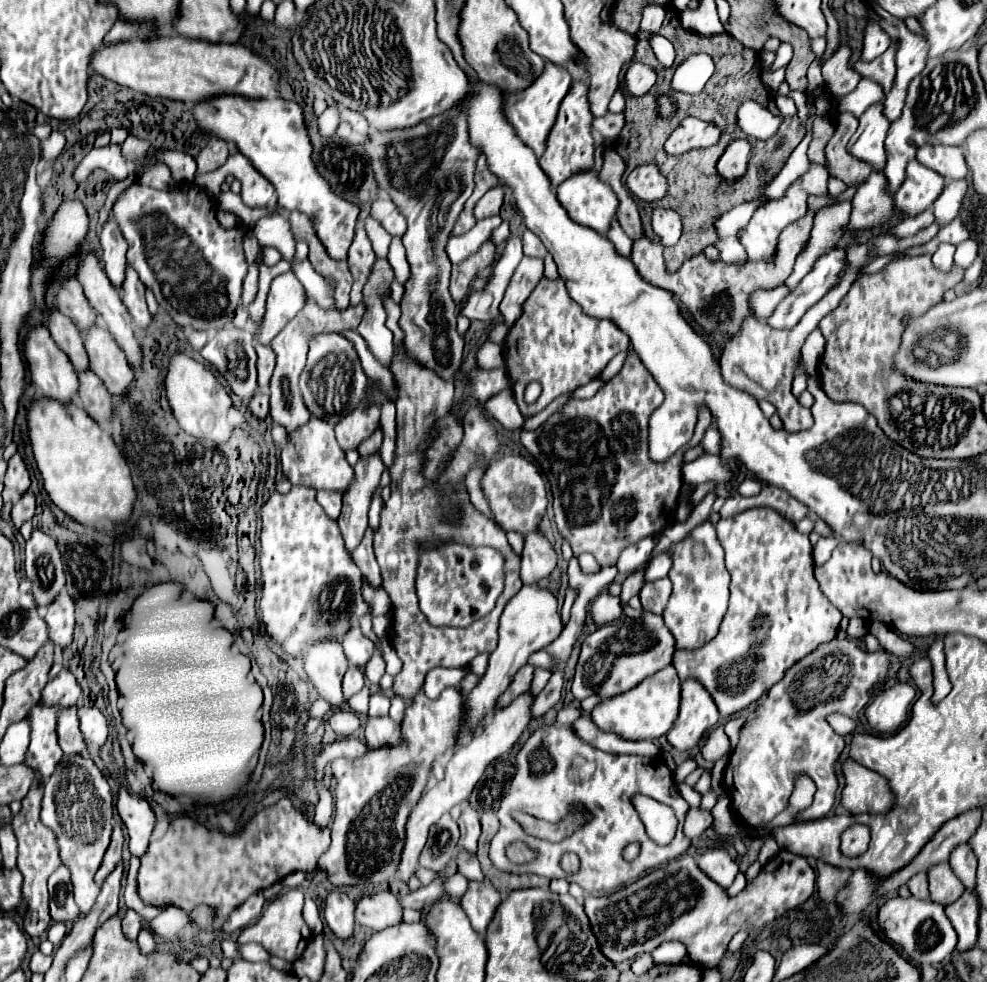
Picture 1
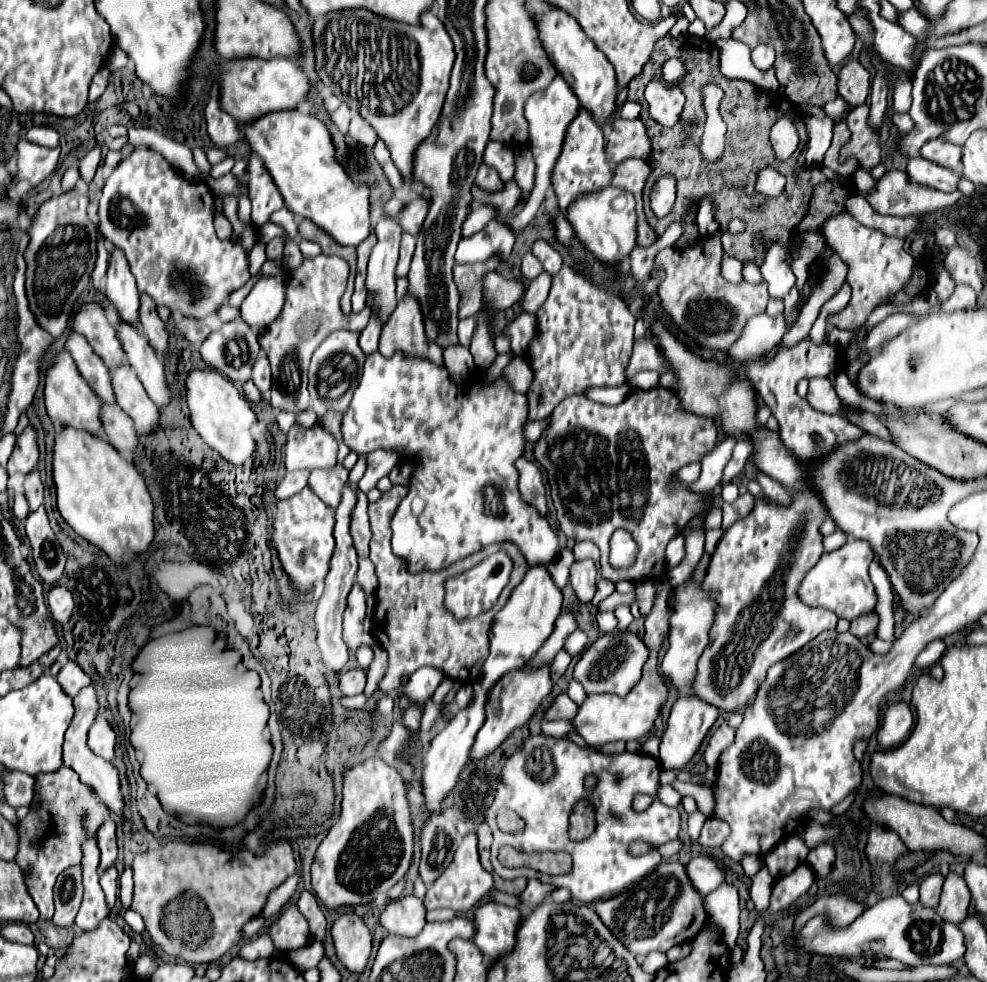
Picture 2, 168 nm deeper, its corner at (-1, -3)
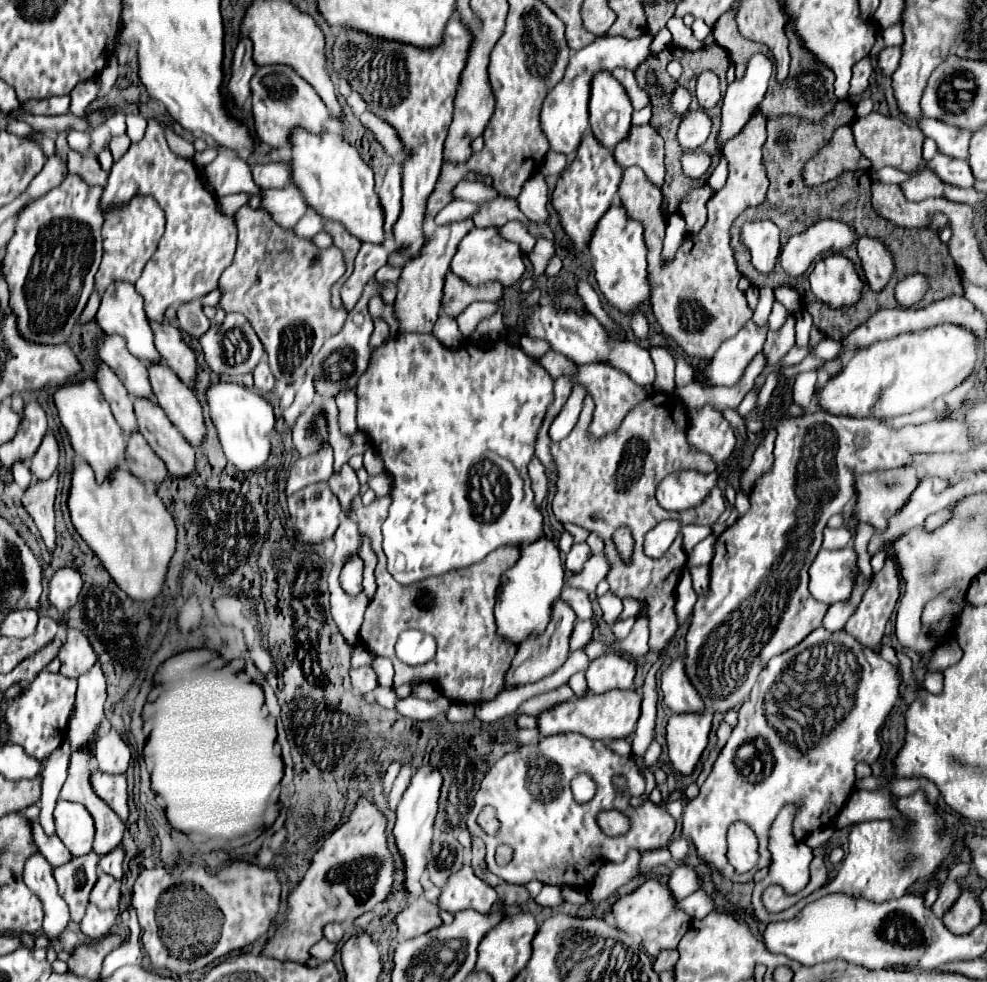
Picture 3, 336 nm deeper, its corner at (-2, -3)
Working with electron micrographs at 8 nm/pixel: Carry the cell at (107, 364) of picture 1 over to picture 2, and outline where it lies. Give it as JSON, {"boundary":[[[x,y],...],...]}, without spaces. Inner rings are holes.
{"boundary":[[[128,363],[110,369],[116,403],[132,417],[138,433],[150,433],[158,425],[158,407],[152,403]]]}

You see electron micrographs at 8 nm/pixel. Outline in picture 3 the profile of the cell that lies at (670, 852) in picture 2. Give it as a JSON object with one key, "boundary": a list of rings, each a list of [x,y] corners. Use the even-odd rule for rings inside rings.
{"boundary":[[[637,849],[629,851],[627,859],[623,863],[605,863],[599,869],[599,875],[593,879],[591,887],[587,889],[587,901],[589,903],[601,903],[609,899],[617,889],[621,889],[629,879],[635,877],[637,865],[639,865],[641,853]]]}

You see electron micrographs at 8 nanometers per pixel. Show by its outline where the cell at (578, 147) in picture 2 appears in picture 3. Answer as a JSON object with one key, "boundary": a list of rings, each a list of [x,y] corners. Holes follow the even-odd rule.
{"boundary":[[[585,135],[575,159],[567,165],[553,191],[553,207],[561,217],[561,225],[573,239],[579,251],[587,251],[587,243],[595,231],[595,225],[605,215],[605,211],[615,203],[619,183],[623,179],[623,169],[613,157],[613,151],[603,147],[593,135]]]}

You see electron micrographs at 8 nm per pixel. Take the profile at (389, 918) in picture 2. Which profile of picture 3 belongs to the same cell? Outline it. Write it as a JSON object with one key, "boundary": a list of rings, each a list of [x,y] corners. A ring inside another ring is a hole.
{"boundary":[[[417,897],[411,901],[409,907],[405,907],[397,915],[395,923],[399,927],[401,939],[415,939],[415,937],[429,933],[431,929],[441,925],[439,907],[431,901],[427,901],[425,897]]]}

